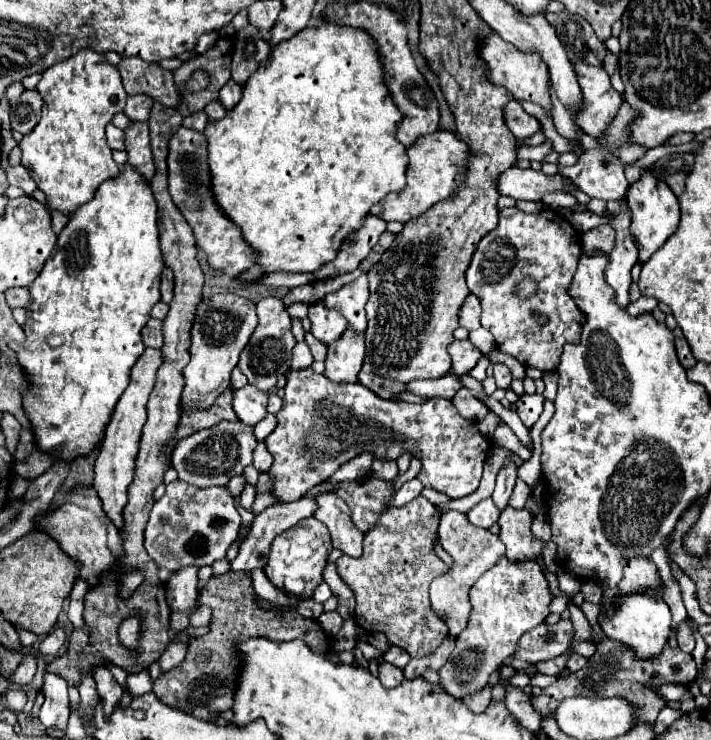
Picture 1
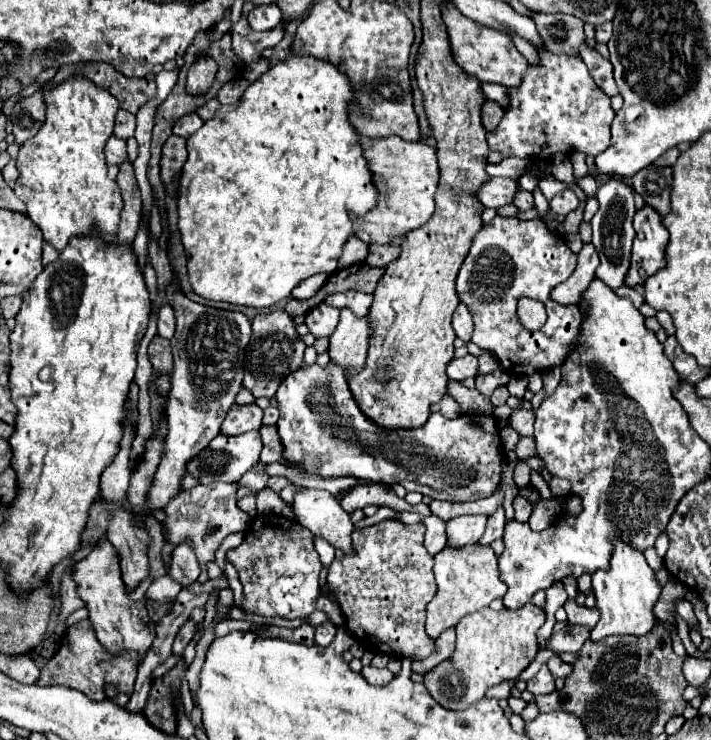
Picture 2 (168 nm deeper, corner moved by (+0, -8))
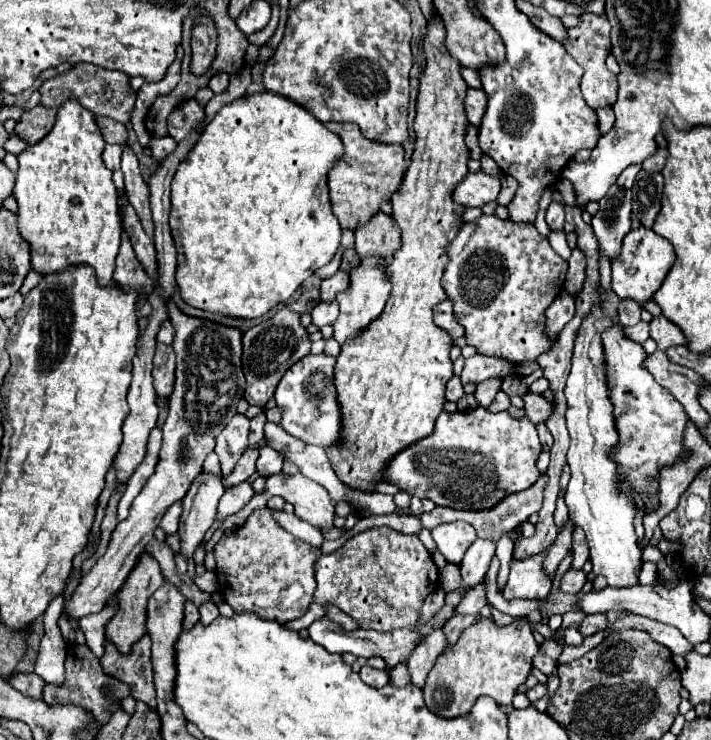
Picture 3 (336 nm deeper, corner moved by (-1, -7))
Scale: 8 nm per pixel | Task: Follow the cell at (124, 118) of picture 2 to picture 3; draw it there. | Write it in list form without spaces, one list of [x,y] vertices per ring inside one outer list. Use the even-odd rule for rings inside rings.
[[[97,116],[97,122],[99,122],[99,128],[101,128],[107,144],[119,144],[119,146],[127,144],[125,124],[119,124],[119,122],[115,122],[111,118],[105,118],[105,116]]]

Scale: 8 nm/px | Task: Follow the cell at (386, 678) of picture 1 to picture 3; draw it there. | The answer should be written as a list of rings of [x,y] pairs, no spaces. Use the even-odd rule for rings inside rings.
[[[363,666],[359,676],[361,676],[363,682],[367,682],[373,688],[383,688],[385,684],[389,684],[389,674],[385,670],[377,670],[377,668],[371,668],[371,666]]]

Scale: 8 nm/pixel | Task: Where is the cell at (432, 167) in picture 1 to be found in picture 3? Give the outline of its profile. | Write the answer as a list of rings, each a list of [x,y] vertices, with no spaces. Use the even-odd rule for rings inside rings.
[[[327,122],[325,124],[331,132],[337,132],[345,144],[345,156],[335,168],[329,172],[329,194],[333,214],[339,218],[341,228],[359,228],[371,220],[381,210],[381,204],[389,202],[391,196],[403,184],[403,176],[407,172],[407,158],[403,146],[397,144],[383,144],[367,140],[357,124],[351,122]]]

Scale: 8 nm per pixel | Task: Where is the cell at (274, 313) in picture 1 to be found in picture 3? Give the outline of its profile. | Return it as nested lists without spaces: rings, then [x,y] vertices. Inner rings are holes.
[[[281,308],[275,312],[273,318],[263,320],[261,324],[249,328],[243,334],[243,372],[247,378],[247,388],[245,388],[245,398],[249,404],[255,406],[265,406],[267,400],[275,394],[275,388],[283,374],[299,362],[303,356],[309,354],[311,340],[307,330],[299,322],[299,314]]]

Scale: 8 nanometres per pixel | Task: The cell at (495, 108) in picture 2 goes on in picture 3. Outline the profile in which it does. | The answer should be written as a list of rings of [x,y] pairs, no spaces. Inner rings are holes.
[[[469,88],[467,98],[465,98],[465,110],[467,110],[469,122],[473,126],[479,126],[483,120],[483,112],[487,110],[487,94],[483,90]]]

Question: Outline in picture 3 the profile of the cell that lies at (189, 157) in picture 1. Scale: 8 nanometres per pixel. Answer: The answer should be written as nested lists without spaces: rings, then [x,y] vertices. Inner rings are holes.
[[[165,136],[165,138],[159,138],[159,140],[151,140],[151,156],[161,162],[163,158],[167,158],[175,148],[177,148],[177,142],[171,140],[171,136]]]

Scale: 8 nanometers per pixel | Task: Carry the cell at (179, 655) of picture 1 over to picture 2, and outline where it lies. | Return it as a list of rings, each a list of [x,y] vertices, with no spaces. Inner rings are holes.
[[[188,619],[188,621],[178,629],[178,635],[176,635],[176,639],[174,639],[174,649],[172,649],[172,653],[174,653],[174,655],[182,655],[184,649],[186,649],[186,645],[192,641],[194,633],[196,633],[196,623],[192,623],[192,621]]]

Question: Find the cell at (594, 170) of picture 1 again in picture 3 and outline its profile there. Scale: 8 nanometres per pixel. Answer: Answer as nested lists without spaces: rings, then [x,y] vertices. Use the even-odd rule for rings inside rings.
[[[553,200],[547,208],[547,224],[551,230],[563,230],[565,224],[565,202]]]

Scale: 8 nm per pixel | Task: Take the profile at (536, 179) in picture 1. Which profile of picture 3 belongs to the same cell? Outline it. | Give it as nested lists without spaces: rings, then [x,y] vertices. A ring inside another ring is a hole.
[[[485,172],[469,174],[465,180],[455,188],[453,200],[463,206],[483,206],[487,202],[493,202],[501,192],[501,180],[493,178]]]

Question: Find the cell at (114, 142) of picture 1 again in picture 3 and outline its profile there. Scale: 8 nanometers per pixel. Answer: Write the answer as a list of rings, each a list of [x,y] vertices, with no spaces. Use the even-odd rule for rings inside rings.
[[[105,146],[105,150],[103,150],[103,162],[105,162],[105,166],[109,168],[109,170],[119,170],[121,168],[121,160],[119,160],[119,156],[123,154],[123,146]]]

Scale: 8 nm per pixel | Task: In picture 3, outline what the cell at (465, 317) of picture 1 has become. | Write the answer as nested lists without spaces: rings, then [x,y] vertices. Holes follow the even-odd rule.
[[[445,300],[445,302],[441,302],[441,304],[439,304],[439,308],[435,308],[435,312],[433,312],[433,320],[435,320],[435,324],[439,324],[439,328],[447,330],[447,332],[451,334],[451,338],[453,338],[453,340],[457,340],[457,338],[463,338],[463,336],[465,336],[463,326],[455,320],[451,300]]]

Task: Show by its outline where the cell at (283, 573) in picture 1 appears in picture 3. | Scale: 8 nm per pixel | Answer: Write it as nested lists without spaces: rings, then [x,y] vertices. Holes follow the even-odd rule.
[[[263,508],[255,510],[243,526],[235,530],[233,536],[223,536],[215,544],[215,558],[217,558],[217,578],[219,578],[219,592],[223,594],[225,602],[235,610],[235,614],[257,614],[261,620],[275,620],[275,622],[291,622],[301,618],[309,604],[313,602],[315,592],[315,560],[321,556],[319,548],[291,536],[285,528],[281,528],[275,518],[273,510]]]

